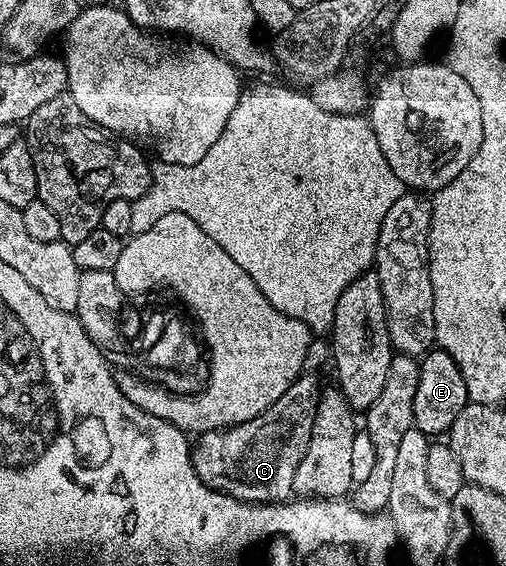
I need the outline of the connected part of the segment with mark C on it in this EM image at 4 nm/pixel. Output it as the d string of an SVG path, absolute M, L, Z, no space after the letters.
M309 372L303 373L260 416L252 416L252 420L244 420L235 426L227 426L224 430L203 430L193 439L190 460L196 468L196 476L208 484L208 488L219 490L221 494L232 496L241 502L285 502L294 494L296 468L300 468L300 460L304 460L304 452L308 452L308 440L312 440L312 424L318 407L320 385Z

